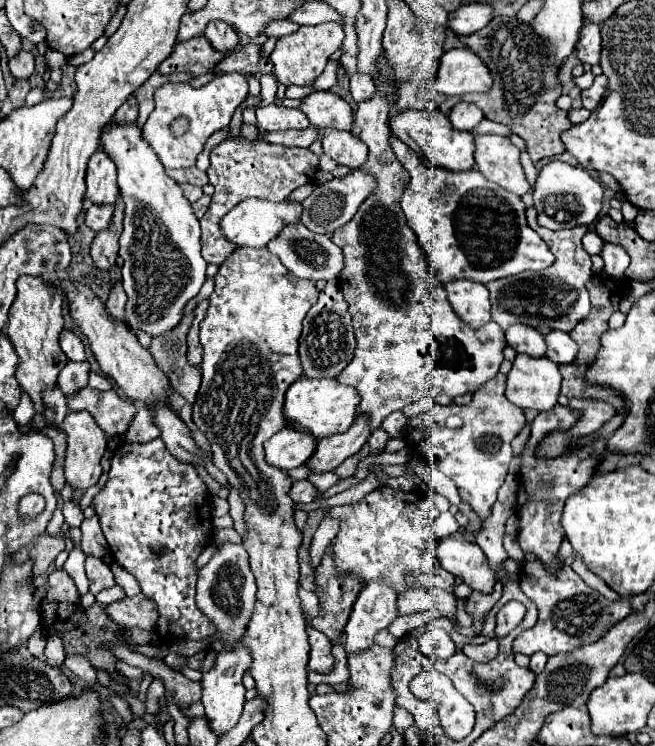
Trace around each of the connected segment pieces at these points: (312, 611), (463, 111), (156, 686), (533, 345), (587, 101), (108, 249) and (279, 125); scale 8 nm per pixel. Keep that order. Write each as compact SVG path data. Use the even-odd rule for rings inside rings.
M300 587L300 589L298 589L298 595L300 595L300 601L302 601L302 609L304 609L306 617L308 617L308 619L316 617L316 615L318 615L318 611L320 611L316 593L314 593L314 591L304 591L304 589Z
M464 101L454 105L448 117L450 117L454 129L458 129L458 131L472 131L472 127L476 127L484 119L484 115L480 113L480 109L474 103L464 103Z
M154 679L154 681L150 683L148 693L146 693L146 709L148 709L148 713L158 714L158 711L160 711L158 701L160 701L160 697L164 697L164 691L166 691L166 689L164 689L164 685L162 685L160 679Z
M512 325L512 329L506 331L506 341L516 353L524 353L530 357L546 355L544 335L538 329L532 329L528 325Z
M598 75L598 77L594 77L592 87L582 91L582 103L584 103L584 107L586 107L588 111L596 109L596 105L602 101L602 95L604 95L606 85L608 85L608 79L606 79L604 75Z
M118 195L116 203L114 203L114 215L112 215L108 229L104 229L96 235L92 249L90 249L90 255L92 255L94 263L98 265L98 269L110 269L116 263L118 237L122 233L122 217L124 217L124 203L122 203L122 197Z
M262 105L256 109L258 125L264 131L278 131L278 129L304 129L310 121L304 117L300 109L288 109L284 105Z

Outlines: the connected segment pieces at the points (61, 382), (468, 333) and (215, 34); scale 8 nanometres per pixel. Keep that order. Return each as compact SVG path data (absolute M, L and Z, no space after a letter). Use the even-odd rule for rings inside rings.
M68 361L58 375L58 387L64 393L64 397L70 397L80 389L84 389L88 385L88 373L90 373L90 367L86 361L82 363Z
M378 93L370 101L358 105L354 123L360 129L358 137L370 149L368 161L360 167L360 171L376 179L376 189L370 197L364 199L352 221L334 231L332 239L344 253L344 271L340 273L338 287L348 301L348 311L352 315L358 343L354 359L336 379L358 391L362 399L358 411L370 415L372 429L378 429L382 419L388 417L392 411L398 411L422 397L436 397L442 393L448 397L458 397L464 393L474 393L480 385L484 385L498 373L500 363L504 361L502 349L506 347L504 331L494 321L476 331L468 329L468 325L464 325L456 317L456 313L452 313L444 285L440 285L440 281L432 277L424 251L420 249L412 229L406 225L406 217L400 209L400 197L408 185L408 171L400 165L388 145L390 109L392 105L388 105L388 101L384 101L384 97L380 97Z
M210 21L204 29L204 37L214 49L220 49L222 53L230 53L238 45L238 33L224 21Z

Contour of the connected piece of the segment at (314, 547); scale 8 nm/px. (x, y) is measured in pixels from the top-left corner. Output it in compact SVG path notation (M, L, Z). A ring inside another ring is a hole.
M324 519L312 539L312 545L310 545L310 563L312 563L312 569L316 569L324 557L324 551L326 547L330 545L330 541L334 539L334 535L338 533L338 521L336 519Z

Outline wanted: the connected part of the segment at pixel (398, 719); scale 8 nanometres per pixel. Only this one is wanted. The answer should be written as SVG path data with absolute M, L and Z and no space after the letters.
M395 706L394 725L396 725L398 729L408 729L408 727L412 727L412 725L414 725L414 717L412 717L412 715L410 715L406 709Z

